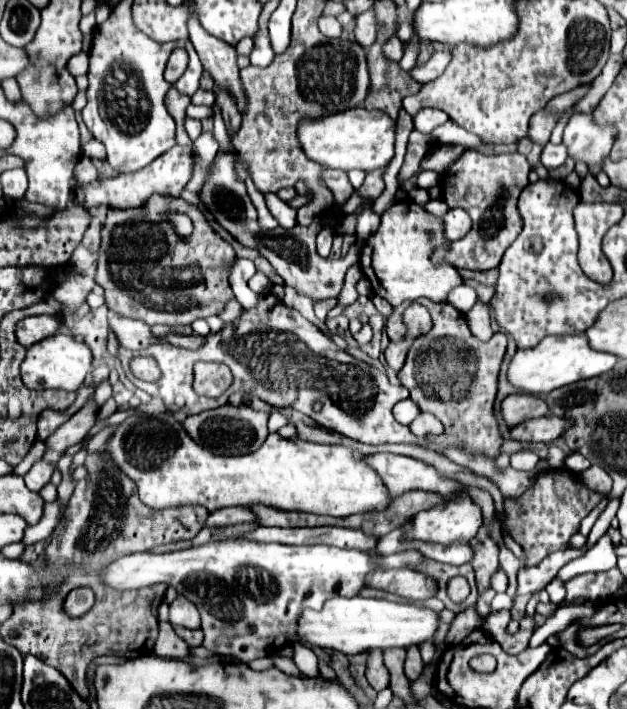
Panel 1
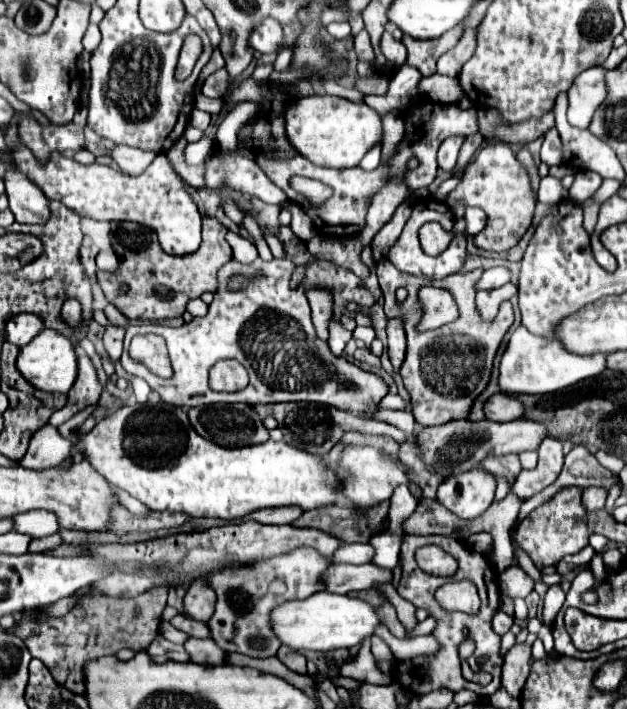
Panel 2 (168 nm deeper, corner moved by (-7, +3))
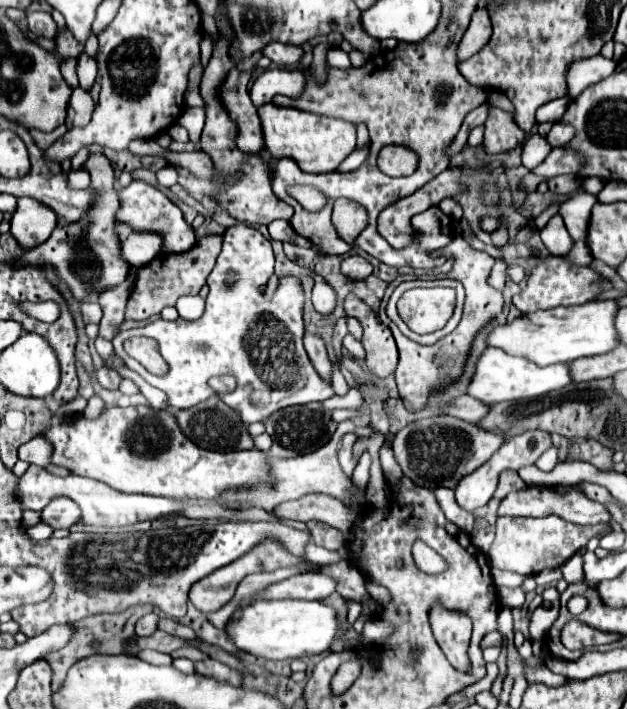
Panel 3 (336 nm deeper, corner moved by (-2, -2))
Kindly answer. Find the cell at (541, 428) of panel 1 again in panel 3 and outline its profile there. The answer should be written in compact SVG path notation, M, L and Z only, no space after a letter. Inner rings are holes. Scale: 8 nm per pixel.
M436 415L408 423L392 439L394 457L402 469L402 475L408 477L414 485L428 489L456 489L456 481L484 465L496 453L496 449L500 449L502 443L504 439L500 435L488 433L478 425L460 421L450 415Z

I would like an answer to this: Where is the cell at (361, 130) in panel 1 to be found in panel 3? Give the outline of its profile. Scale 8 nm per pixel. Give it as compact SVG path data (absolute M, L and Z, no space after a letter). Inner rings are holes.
M272 103L258 107L264 147L274 159L294 159L306 173L334 171L356 147L356 127L344 119L332 119L292 107L278 107Z

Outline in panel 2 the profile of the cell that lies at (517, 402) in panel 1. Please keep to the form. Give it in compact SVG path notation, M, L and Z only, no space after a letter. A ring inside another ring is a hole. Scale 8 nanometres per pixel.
M495 394L485 404L485 416L493 422L511 422L525 414L525 406L519 398L507 394Z

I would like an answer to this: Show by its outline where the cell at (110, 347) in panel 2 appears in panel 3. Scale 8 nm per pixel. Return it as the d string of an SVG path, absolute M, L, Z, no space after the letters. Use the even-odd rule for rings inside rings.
M122 283L116 289L106 291L98 303L104 311L104 317L100 321L100 335L106 339L112 339L118 325L124 321L124 307L128 301L128 283Z

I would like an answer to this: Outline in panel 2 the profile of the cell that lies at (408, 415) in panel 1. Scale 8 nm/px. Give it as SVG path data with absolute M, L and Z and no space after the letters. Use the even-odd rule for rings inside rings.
M387 394L379 403L380 408L391 408L391 410L405 410L407 402L399 394Z

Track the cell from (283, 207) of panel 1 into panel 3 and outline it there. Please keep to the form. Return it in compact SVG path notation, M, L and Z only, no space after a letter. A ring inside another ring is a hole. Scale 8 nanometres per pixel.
M274 221L274 223L270 223L268 225L268 233L270 233L270 237L274 239L274 241L282 241L282 243L293 243L295 245L301 247L312 247L312 243L298 235L292 227L290 227L290 223L286 223L286 221Z

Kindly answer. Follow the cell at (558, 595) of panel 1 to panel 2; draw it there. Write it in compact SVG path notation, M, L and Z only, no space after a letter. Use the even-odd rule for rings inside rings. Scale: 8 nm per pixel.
M549 586L547 594L545 594L545 604L543 604L543 620L549 624L555 620L557 612L561 610L565 600L565 592L561 590L561 586Z

